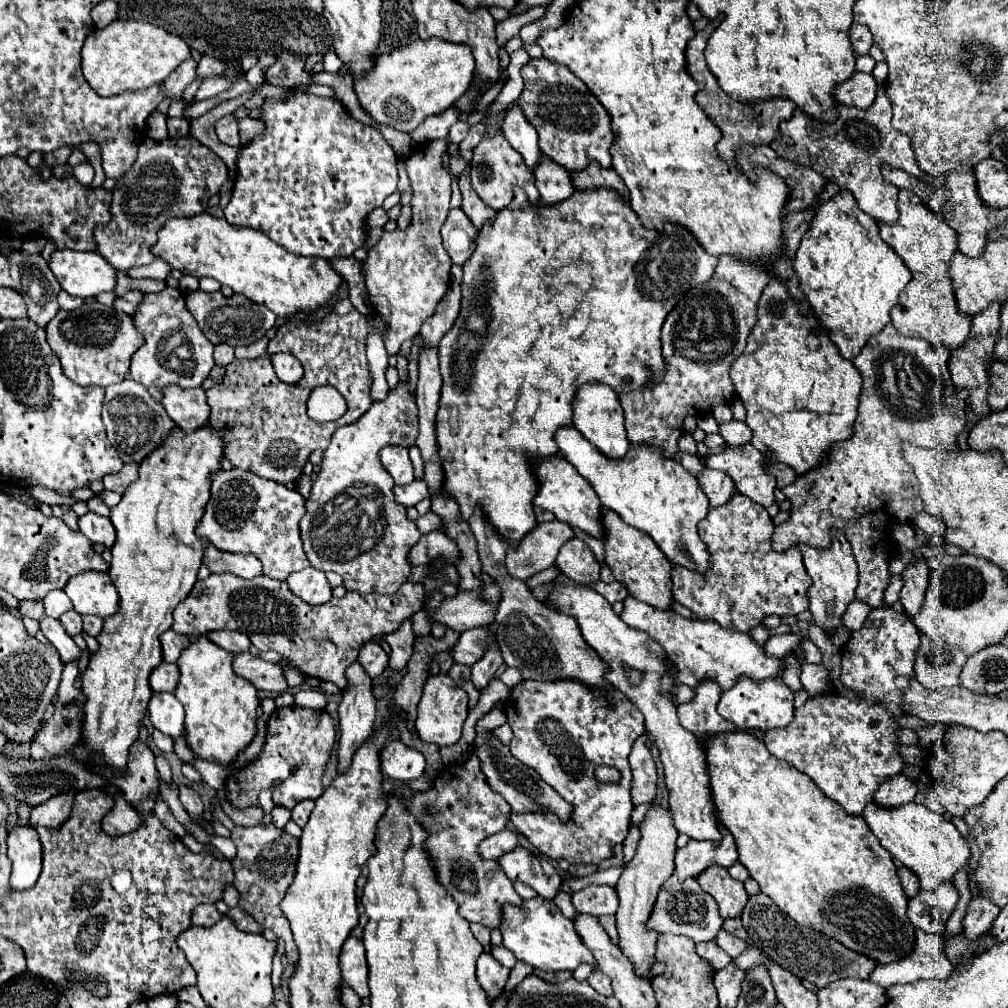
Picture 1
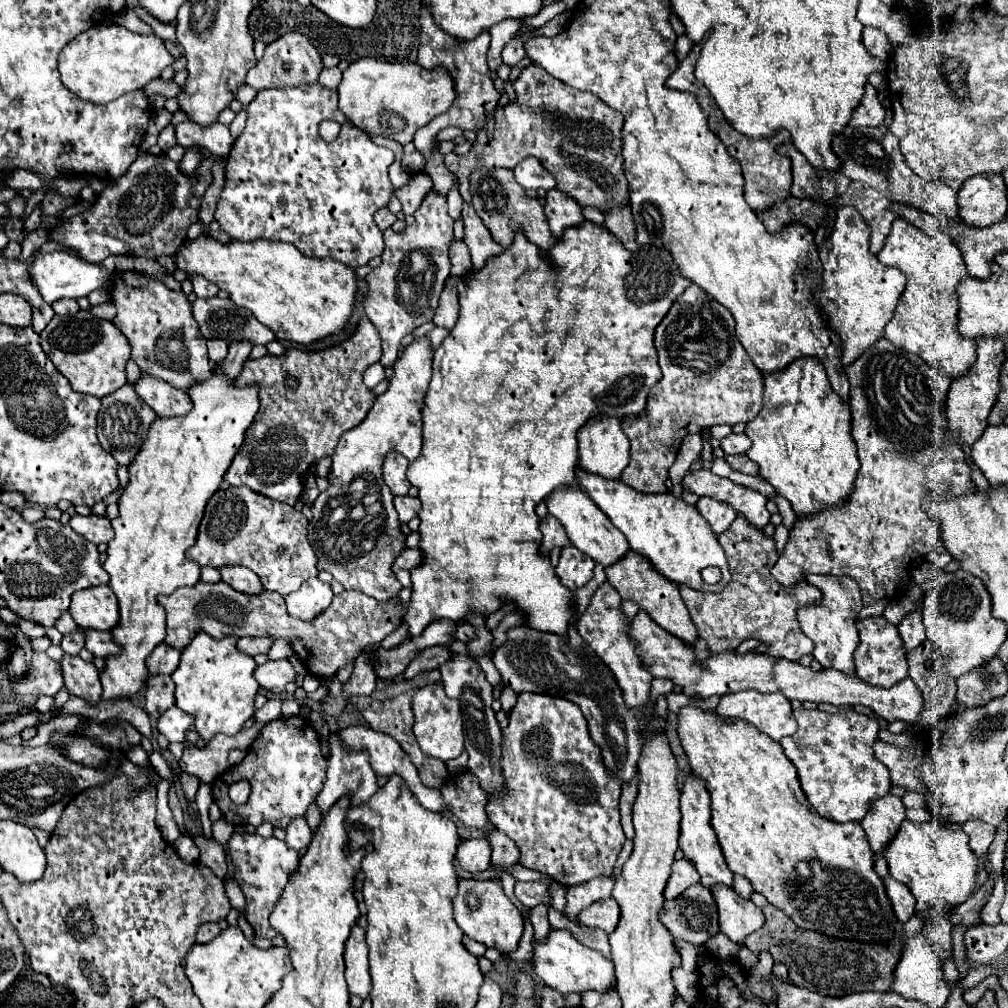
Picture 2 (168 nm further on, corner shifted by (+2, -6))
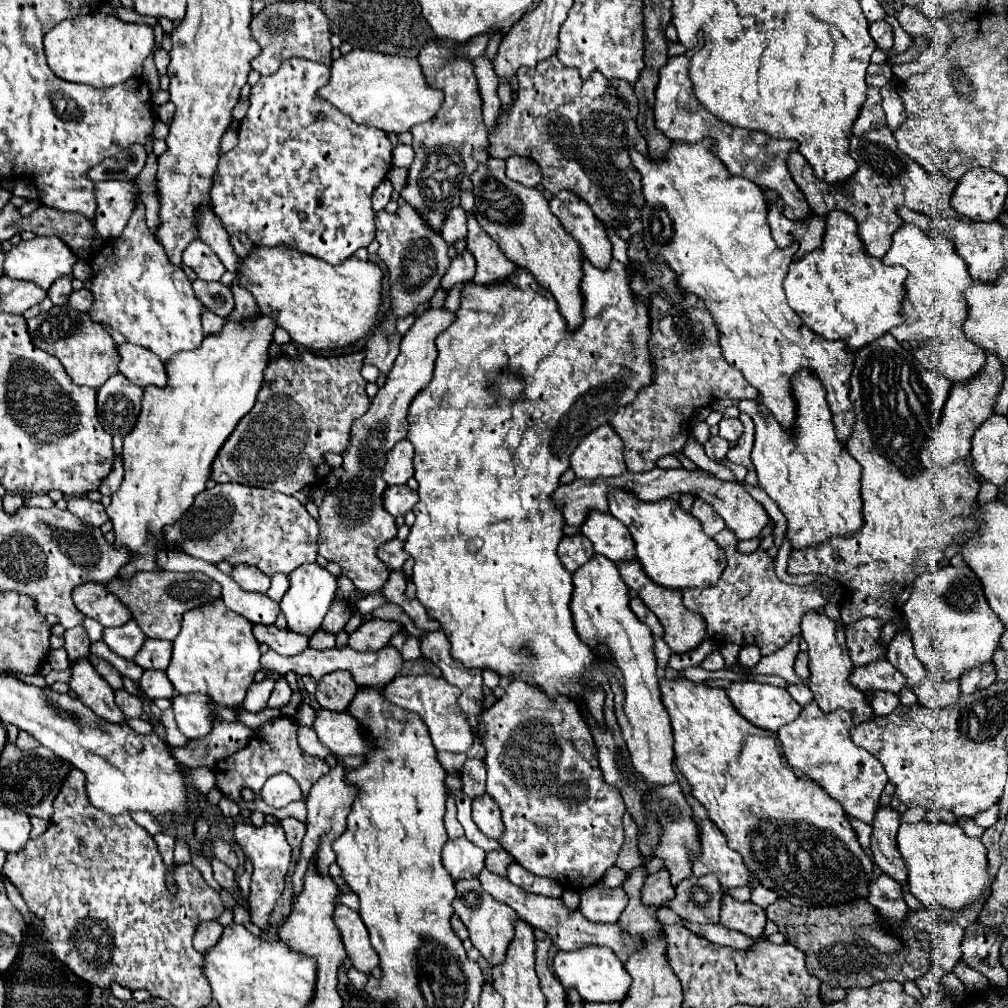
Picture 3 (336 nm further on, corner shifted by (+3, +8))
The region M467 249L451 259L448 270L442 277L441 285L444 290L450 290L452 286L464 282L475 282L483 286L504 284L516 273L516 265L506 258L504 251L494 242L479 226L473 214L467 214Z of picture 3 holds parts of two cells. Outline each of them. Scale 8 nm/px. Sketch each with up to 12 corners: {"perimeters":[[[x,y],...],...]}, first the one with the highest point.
{"perimeters":[[[467,214],[467,250],[476,259],[472,282],[504,284],[516,265]],[[465,249],[451,259],[442,288],[472,282],[476,259]]]}

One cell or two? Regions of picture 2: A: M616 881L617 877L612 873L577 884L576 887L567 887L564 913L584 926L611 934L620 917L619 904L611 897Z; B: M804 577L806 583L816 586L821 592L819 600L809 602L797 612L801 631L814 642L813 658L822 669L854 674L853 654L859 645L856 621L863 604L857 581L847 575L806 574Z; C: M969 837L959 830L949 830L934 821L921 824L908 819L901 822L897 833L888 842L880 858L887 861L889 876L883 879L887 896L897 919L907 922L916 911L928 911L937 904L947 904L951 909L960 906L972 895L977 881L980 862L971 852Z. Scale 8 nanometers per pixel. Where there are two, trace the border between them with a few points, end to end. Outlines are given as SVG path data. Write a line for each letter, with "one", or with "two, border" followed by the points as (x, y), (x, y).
A: two, border (610, 897), (593, 901), (576, 916), (576, 919)
B: one
C: two, border (889, 875), (898, 879), (909, 890), (915, 901), (915, 911)

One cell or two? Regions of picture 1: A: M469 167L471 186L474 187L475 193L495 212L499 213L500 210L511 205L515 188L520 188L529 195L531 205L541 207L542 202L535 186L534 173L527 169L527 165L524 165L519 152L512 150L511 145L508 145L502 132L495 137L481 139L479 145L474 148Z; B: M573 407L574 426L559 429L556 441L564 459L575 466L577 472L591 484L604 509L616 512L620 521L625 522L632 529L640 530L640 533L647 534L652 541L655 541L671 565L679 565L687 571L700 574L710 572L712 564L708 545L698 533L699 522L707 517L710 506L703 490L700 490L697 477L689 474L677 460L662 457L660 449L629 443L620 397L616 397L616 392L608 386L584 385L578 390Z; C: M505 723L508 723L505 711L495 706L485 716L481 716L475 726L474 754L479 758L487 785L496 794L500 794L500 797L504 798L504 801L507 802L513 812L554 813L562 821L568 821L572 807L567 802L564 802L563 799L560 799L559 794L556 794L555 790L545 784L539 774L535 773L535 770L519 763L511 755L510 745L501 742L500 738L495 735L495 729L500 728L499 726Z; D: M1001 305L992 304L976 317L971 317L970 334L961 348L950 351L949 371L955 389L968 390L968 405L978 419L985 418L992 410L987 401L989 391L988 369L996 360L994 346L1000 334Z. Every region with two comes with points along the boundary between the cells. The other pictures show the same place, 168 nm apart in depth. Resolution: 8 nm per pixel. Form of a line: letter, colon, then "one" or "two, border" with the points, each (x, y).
A: one
B: two, border (574, 426), (598, 451), (613, 460), (620, 460), (624, 457), (632, 445)
C: one
D: one

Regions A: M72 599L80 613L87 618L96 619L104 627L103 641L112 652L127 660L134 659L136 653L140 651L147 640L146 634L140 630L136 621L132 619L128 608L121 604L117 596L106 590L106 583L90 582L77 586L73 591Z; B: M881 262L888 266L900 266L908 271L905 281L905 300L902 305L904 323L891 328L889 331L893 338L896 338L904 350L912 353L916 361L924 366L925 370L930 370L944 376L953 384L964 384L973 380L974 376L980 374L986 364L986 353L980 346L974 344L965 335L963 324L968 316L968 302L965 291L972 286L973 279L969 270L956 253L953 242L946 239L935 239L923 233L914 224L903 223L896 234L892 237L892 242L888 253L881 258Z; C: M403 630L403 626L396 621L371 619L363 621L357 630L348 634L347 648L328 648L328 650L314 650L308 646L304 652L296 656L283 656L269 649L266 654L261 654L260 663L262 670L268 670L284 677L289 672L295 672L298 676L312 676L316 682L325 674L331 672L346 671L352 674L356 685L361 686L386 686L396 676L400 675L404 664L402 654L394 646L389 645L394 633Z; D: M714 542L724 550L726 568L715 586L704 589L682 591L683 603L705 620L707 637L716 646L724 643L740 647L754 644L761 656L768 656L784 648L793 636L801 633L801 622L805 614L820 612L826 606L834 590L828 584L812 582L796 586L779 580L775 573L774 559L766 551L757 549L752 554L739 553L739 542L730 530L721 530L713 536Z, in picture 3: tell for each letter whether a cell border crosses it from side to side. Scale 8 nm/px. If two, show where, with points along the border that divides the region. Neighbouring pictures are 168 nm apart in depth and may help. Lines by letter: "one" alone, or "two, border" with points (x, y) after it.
A: two, border (131, 619), (121, 625), (104, 628)
B: one
C: two, border (388, 645), (366, 651), (358, 651), (348, 647)
D: one

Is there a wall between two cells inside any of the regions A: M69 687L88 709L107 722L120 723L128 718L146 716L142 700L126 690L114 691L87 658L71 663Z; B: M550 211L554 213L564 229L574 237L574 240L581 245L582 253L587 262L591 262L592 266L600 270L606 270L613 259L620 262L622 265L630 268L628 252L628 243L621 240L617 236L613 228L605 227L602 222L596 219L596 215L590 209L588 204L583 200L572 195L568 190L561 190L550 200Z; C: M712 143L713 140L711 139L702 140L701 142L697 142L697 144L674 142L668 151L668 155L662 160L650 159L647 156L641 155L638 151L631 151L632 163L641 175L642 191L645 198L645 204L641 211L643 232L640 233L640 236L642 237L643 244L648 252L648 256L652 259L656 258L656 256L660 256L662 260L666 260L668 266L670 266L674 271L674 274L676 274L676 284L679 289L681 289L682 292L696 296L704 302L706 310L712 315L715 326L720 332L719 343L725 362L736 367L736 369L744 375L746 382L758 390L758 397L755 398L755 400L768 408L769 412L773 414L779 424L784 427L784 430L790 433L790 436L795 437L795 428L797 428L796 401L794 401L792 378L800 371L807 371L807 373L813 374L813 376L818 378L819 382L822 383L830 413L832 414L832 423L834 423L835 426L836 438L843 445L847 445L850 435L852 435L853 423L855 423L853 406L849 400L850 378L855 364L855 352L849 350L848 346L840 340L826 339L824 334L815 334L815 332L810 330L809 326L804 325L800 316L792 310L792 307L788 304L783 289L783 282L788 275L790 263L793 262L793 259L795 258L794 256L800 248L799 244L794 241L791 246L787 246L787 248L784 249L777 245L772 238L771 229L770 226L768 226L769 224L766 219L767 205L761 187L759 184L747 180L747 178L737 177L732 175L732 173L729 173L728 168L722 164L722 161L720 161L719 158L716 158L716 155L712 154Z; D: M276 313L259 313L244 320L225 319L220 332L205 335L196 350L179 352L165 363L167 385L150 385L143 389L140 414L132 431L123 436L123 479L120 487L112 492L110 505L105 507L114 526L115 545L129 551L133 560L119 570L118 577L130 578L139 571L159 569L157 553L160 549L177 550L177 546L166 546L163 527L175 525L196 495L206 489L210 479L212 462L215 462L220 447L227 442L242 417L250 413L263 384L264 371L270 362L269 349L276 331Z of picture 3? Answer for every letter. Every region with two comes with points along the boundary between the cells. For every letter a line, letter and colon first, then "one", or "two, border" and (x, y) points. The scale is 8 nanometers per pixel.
A: two, border (115, 691), (115, 703), (127, 718)
B: two, border (605, 227), (605, 232), (611, 243), (613, 258)
C: one
D: one

